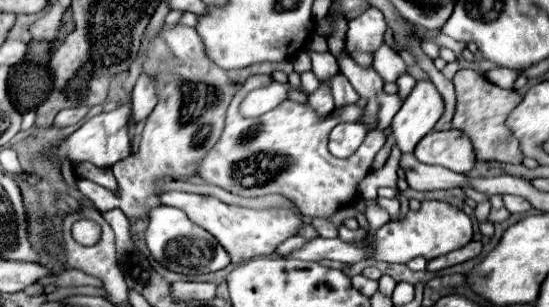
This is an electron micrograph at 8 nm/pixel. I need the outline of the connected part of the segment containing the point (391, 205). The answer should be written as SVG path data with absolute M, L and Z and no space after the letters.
M378 197L376 203L378 203L384 211L388 211L390 217L396 217L396 215L400 213L400 203L398 203L398 199L384 199L384 197Z

